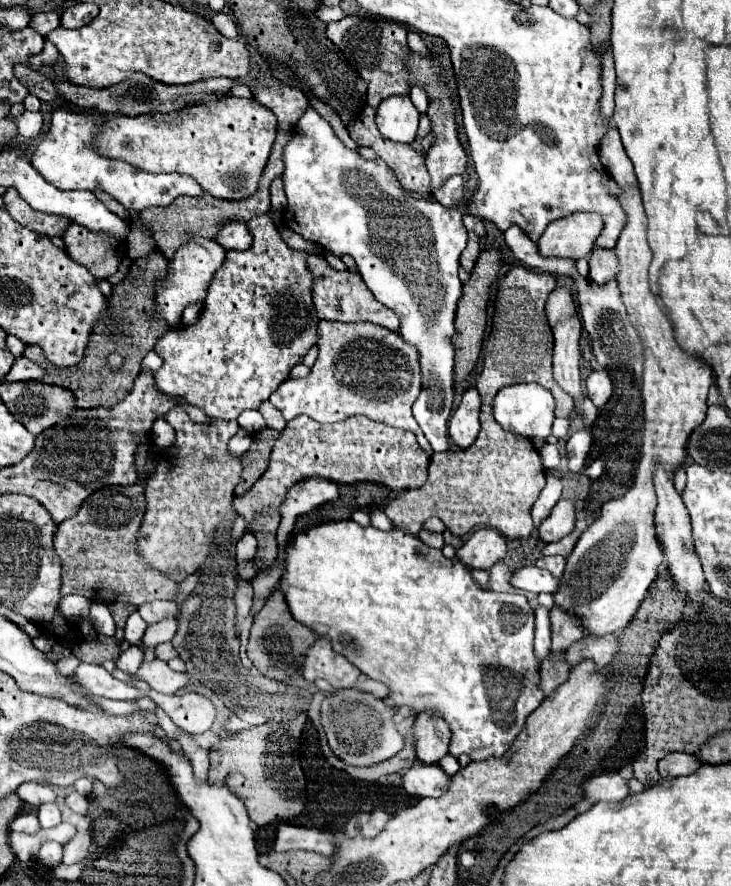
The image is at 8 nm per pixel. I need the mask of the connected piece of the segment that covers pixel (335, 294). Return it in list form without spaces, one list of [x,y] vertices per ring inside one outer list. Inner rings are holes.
[[[309,255],[309,267],[315,275],[315,285],[313,285],[313,301],[317,307],[317,315],[321,315],[327,321],[371,321],[375,325],[381,325],[389,331],[397,331],[399,329],[399,317],[395,315],[393,309],[381,305],[373,293],[367,289],[367,285],[363,283],[359,273],[351,273],[351,271],[335,271],[331,269],[323,257],[317,255]]]

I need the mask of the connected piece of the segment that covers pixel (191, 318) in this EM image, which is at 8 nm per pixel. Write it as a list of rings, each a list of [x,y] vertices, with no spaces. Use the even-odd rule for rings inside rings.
[[[193,303],[193,305],[185,307],[181,323],[183,323],[183,325],[193,325],[193,323],[197,321],[197,317],[201,315],[201,309],[203,309],[203,303]]]

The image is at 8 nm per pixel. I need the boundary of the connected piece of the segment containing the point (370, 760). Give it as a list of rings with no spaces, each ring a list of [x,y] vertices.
[[[339,689],[323,699],[321,721],[327,733],[327,741],[337,757],[349,765],[373,765],[397,755],[403,747],[403,737],[393,723],[395,711],[385,705],[383,699],[375,699],[369,693],[357,689]]]

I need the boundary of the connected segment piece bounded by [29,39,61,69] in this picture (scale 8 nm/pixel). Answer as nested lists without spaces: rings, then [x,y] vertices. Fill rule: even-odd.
[[[45,39],[45,49],[43,49],[37,57],[31,57],[29,63],[31,63],[35,69],[41,69],[43,65],[53,65],[59,57],[61,57],[61,55],[57,53],[57,47],[55,47],[49,39]]]

